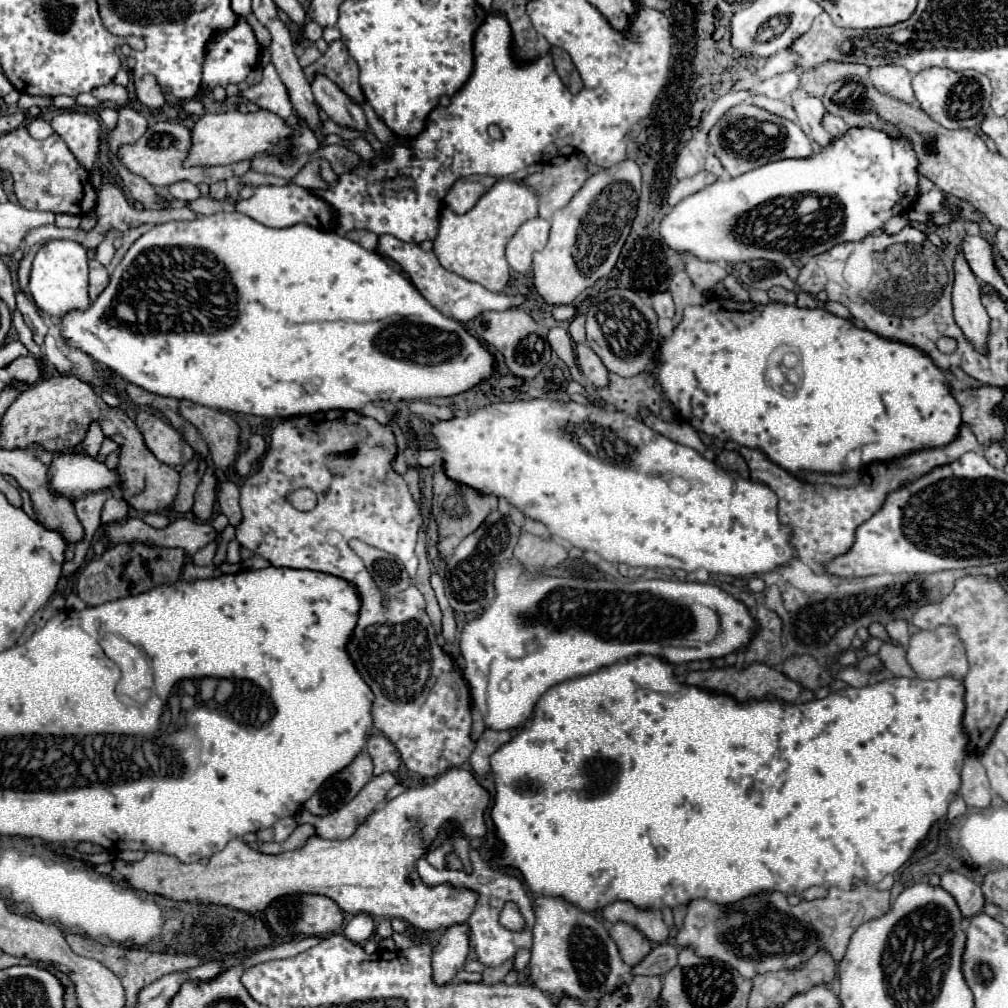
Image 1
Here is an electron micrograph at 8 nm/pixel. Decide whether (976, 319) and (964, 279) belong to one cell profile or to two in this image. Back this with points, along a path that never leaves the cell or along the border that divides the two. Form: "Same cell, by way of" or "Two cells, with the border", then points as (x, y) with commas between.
Same cell, by way of (965, 292)

